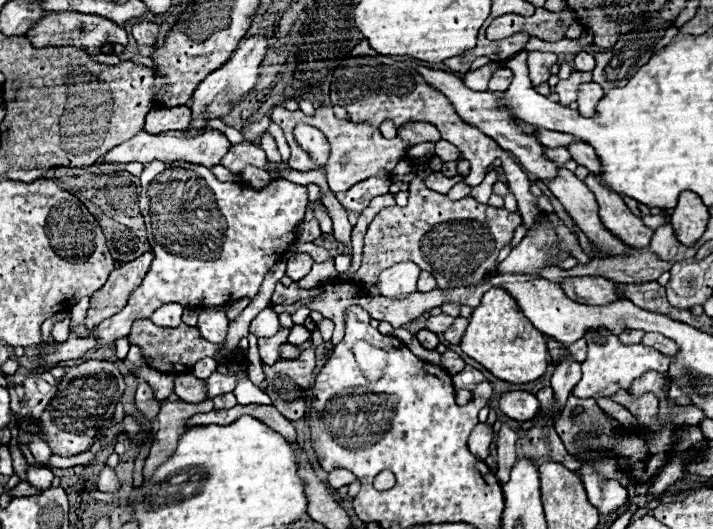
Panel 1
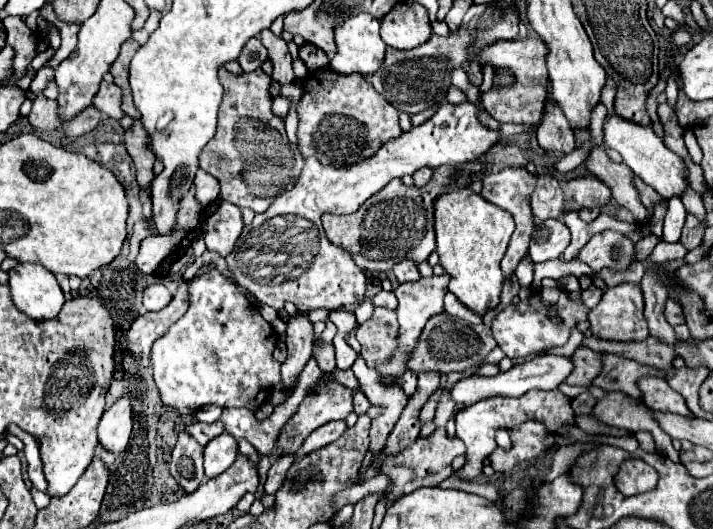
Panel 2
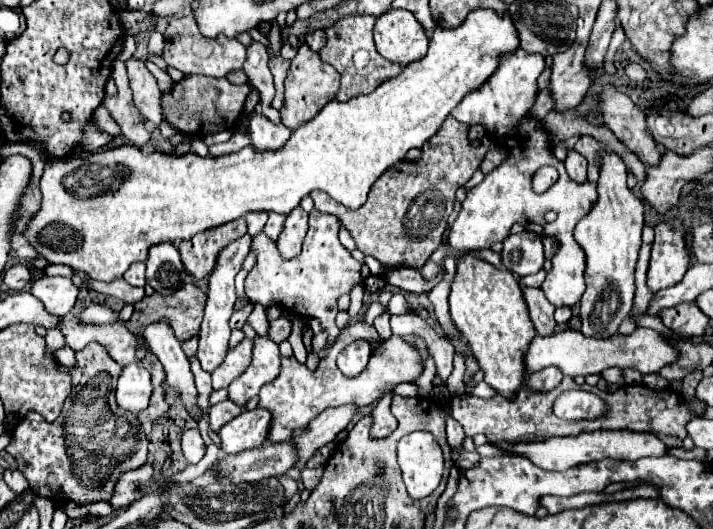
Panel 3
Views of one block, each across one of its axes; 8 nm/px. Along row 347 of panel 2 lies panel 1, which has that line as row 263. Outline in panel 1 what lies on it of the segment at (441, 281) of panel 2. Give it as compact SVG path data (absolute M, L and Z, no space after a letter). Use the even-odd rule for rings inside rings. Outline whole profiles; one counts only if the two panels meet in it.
M398 262L380 274L376 286L382 296L406 298L412 292L416 292L418 276L420 268L414 262Z

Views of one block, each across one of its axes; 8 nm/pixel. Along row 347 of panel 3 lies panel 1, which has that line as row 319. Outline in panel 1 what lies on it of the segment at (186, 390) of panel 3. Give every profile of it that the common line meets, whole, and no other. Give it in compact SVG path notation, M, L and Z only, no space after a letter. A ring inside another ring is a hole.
M170 302L170 304L164 304L160 306L152 316L150 320L156 324L156 326L178 326L182 320L182 310L184 306L182 304L176 304L176 302Z

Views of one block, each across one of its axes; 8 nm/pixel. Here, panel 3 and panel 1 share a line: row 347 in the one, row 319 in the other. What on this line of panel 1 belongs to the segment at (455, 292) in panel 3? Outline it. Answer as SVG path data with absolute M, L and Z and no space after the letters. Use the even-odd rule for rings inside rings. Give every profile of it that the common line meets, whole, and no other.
M490 288L484 292L480 304L472 310L460 348L504 382L532 382L548 368L548 348L542 332L530 324L516 300L504 288Z

